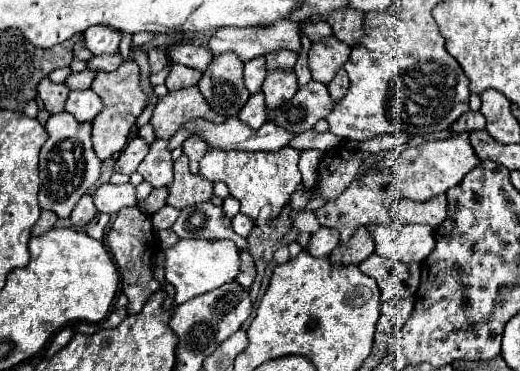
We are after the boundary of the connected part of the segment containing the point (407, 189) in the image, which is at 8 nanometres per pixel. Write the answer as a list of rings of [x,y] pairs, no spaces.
[[[466,132],[450,136],[446,140],[432,140],[416,148],[406,148],[400,156],[400,164],[396,166],[400,178],[400,192],[412,202],[428,202],[440,194],[446,194],[452,186],[458,186],[464,174],[476,168],[478,164],[480,160],[474,154],[470,136]]]

